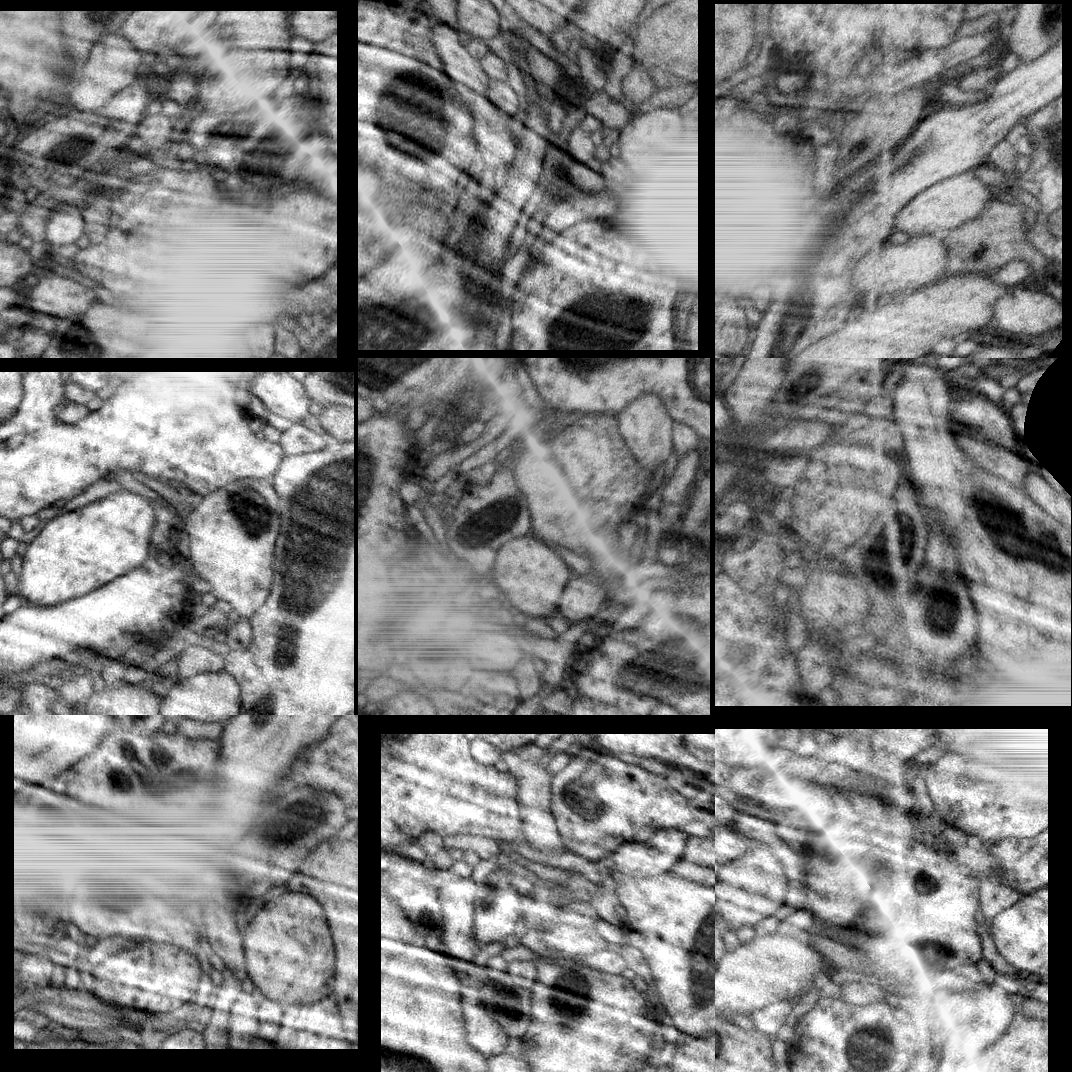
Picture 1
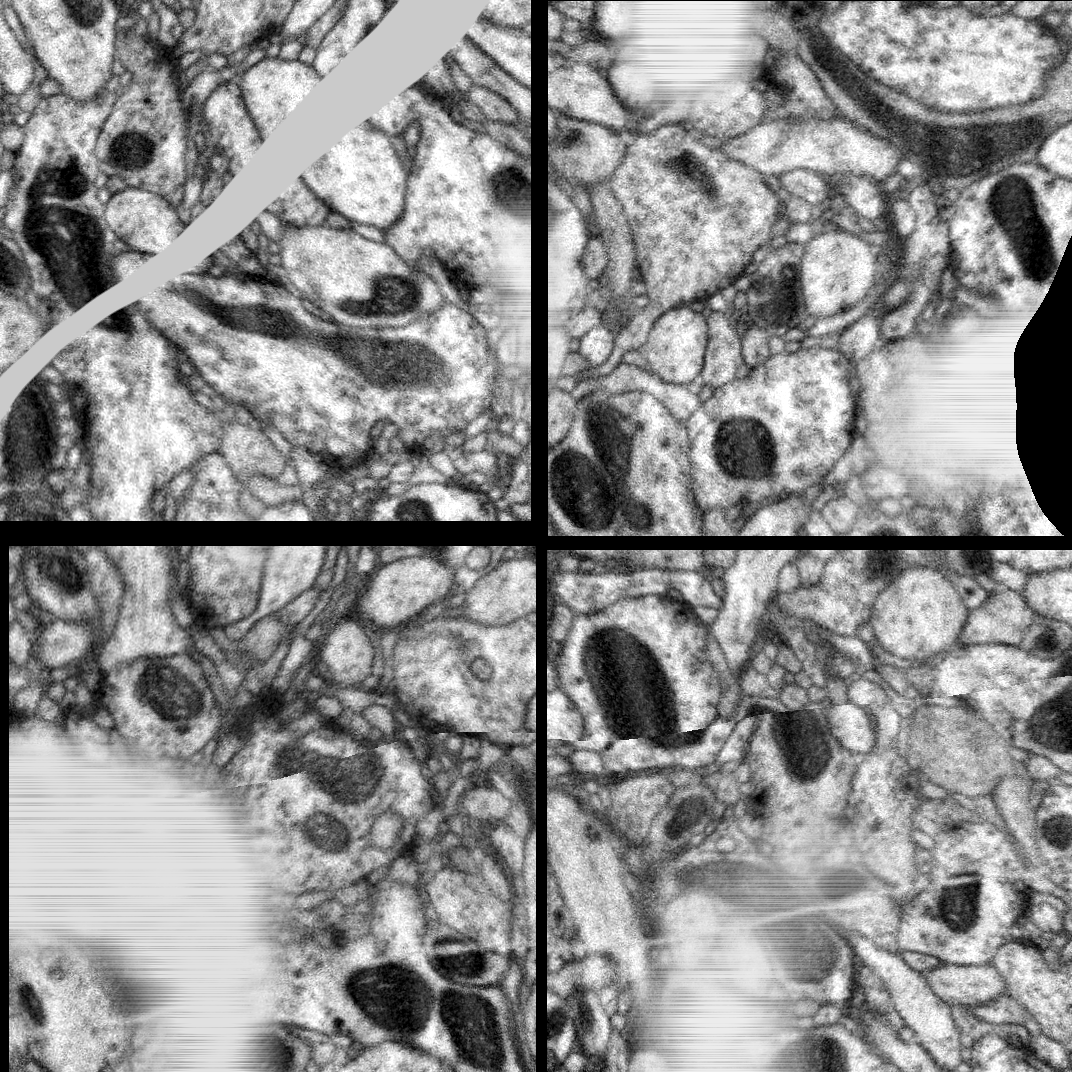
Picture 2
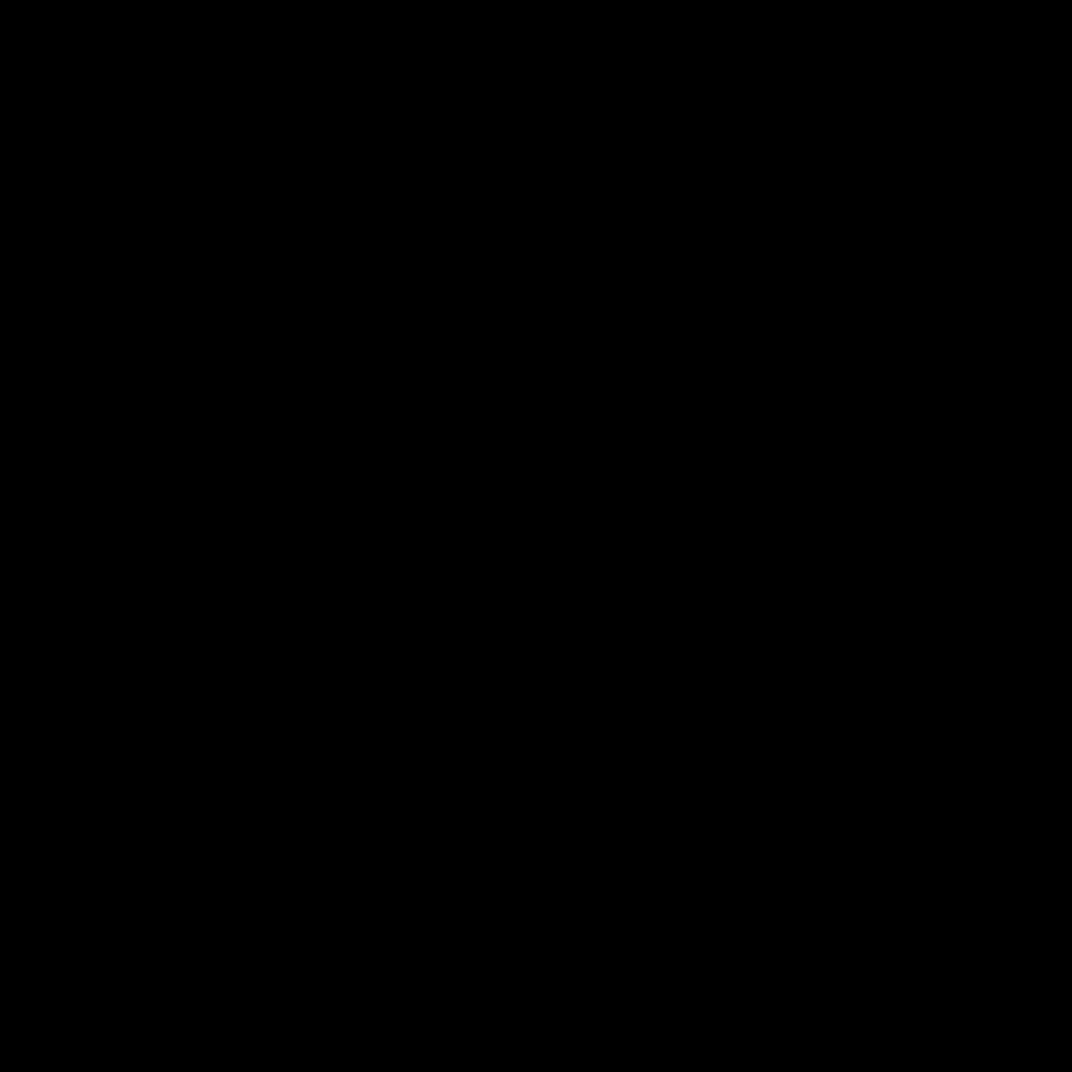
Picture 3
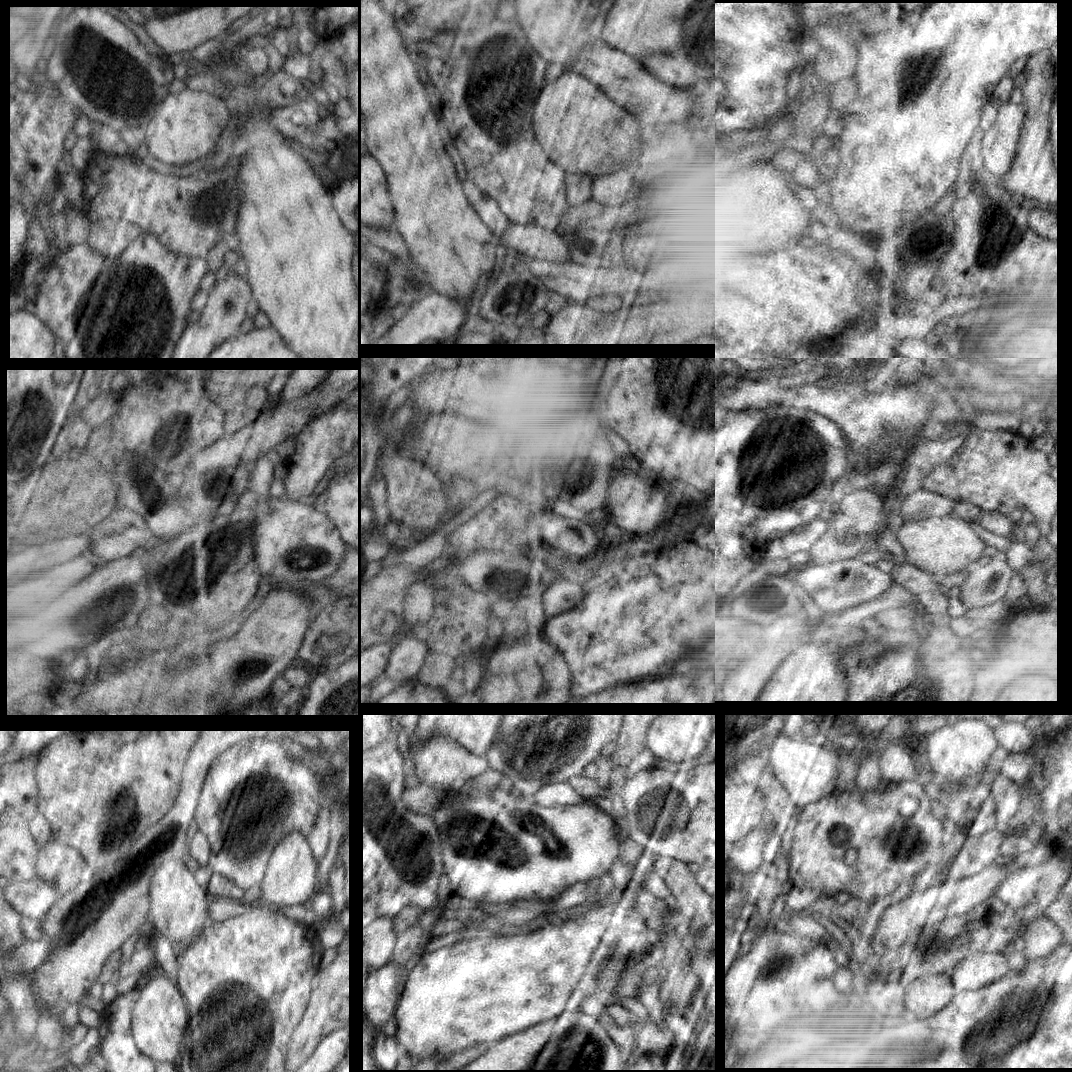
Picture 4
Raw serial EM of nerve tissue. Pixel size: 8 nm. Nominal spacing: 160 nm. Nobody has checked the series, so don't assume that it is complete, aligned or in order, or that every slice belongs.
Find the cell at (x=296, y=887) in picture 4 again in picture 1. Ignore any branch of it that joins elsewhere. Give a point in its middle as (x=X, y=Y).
(x=643, y=422)

